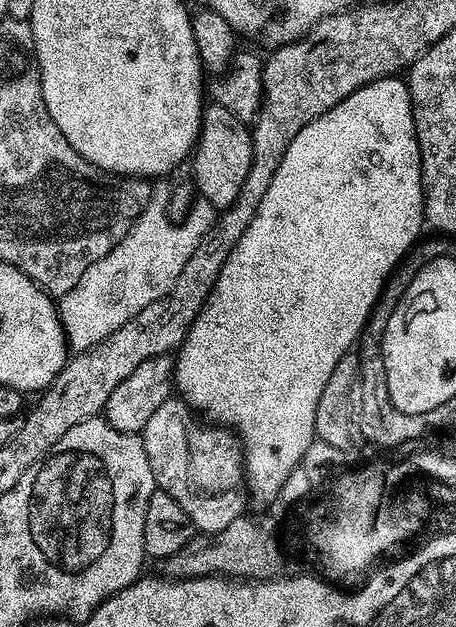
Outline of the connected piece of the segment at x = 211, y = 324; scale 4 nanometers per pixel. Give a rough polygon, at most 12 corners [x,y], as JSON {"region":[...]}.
{"region":[[404,78],[299,129],[175,352],[276,500],[424,223]]}

